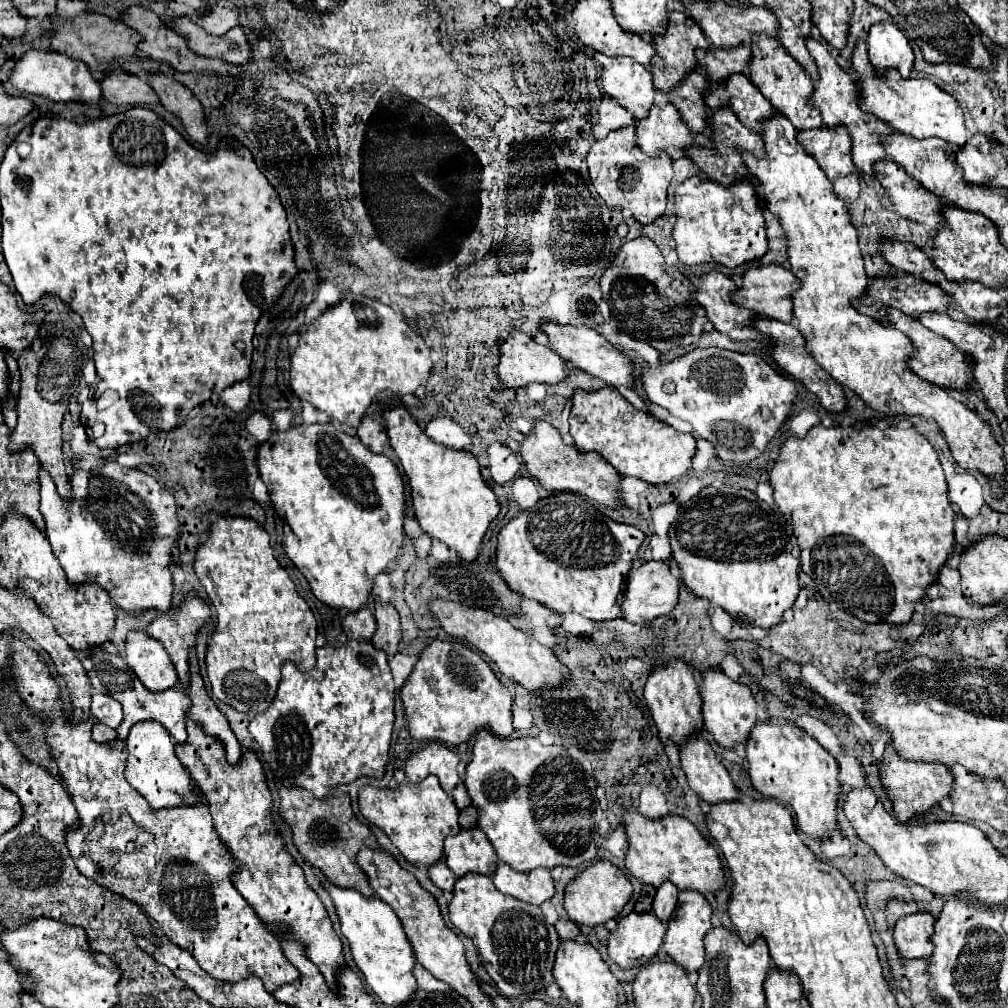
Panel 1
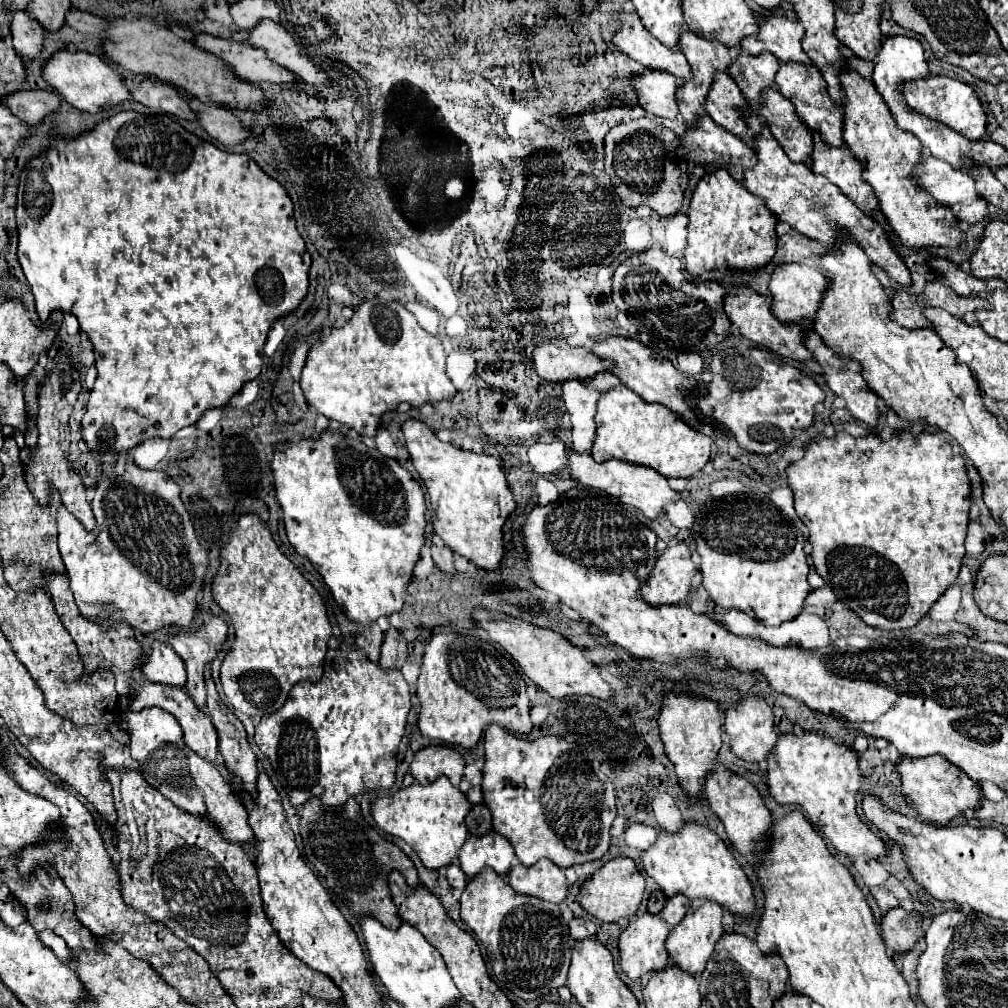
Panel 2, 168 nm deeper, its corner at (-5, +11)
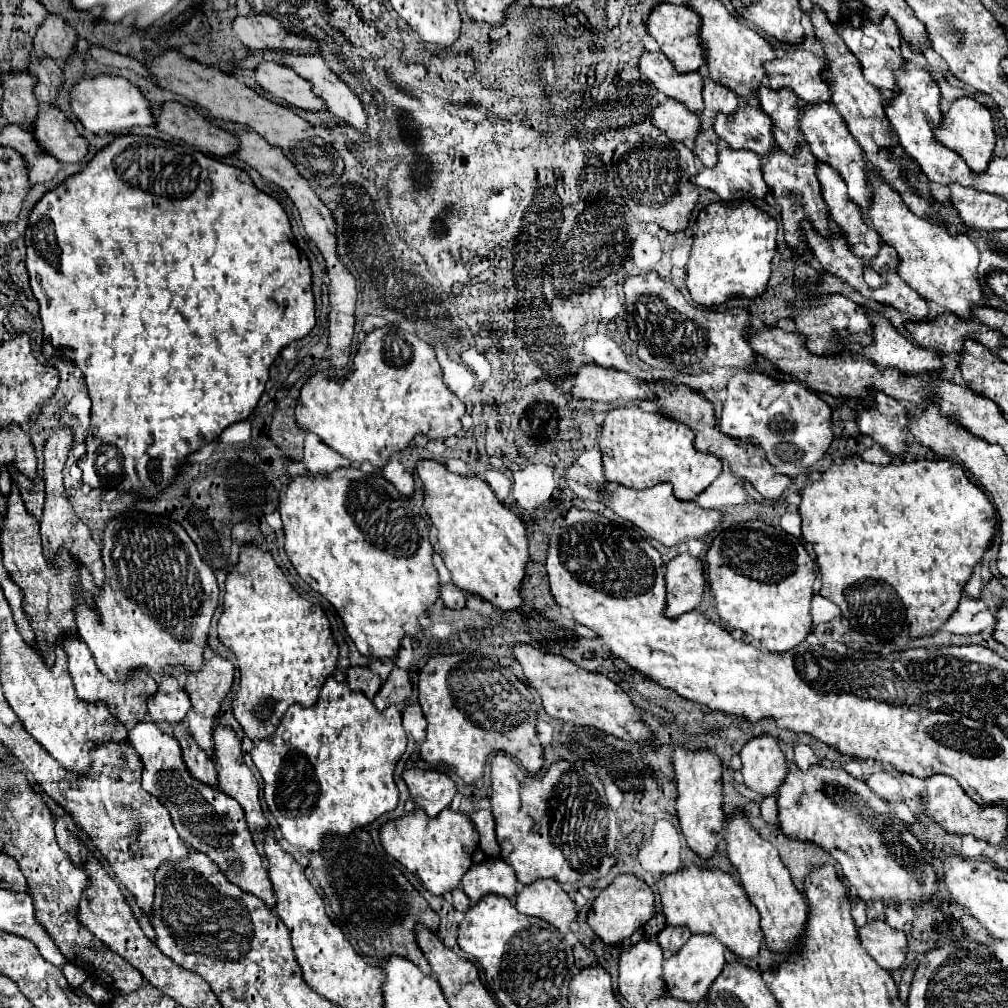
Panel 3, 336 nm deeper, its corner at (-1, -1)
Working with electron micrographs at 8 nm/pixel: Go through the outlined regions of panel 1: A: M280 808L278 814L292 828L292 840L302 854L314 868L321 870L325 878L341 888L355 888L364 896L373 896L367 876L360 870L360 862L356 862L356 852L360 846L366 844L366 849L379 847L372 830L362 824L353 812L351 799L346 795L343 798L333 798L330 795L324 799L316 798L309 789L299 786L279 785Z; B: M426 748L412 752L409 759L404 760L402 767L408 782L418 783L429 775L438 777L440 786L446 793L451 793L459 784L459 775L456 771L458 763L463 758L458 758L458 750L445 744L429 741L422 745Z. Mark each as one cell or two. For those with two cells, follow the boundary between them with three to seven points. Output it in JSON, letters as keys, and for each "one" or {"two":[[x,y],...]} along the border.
{"A":"one","B":"one"}

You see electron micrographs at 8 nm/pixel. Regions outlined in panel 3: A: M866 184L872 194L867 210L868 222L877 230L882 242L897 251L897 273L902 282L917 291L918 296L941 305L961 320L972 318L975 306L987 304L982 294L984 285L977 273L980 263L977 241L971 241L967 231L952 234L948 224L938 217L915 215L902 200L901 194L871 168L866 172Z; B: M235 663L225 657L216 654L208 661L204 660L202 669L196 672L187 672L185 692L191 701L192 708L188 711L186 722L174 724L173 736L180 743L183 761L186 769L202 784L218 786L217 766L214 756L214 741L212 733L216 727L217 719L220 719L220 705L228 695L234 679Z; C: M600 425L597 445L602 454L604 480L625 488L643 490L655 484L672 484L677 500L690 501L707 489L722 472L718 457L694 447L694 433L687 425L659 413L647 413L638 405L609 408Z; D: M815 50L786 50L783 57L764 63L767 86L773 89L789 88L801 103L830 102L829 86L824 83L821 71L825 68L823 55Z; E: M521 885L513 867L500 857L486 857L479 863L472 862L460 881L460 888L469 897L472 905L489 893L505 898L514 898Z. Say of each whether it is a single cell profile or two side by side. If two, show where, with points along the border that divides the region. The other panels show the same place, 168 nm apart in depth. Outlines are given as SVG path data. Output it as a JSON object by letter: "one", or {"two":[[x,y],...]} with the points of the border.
{"A":"one","B":{"two":[[186,722],[185,726],[189,734],[212,757]]},"C":"one","D":"one","E":"one"}

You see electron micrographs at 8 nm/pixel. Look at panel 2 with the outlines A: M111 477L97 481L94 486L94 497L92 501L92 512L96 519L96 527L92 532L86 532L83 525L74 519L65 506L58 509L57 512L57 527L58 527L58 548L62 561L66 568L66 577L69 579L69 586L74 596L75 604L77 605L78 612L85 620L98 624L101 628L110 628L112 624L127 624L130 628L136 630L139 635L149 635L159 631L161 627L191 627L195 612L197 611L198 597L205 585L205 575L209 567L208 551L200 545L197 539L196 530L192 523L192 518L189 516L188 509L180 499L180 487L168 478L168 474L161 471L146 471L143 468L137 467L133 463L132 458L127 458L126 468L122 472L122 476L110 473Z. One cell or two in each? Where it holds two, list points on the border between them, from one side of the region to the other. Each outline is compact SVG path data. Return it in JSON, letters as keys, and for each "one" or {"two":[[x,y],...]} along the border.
{"A":"one"}

